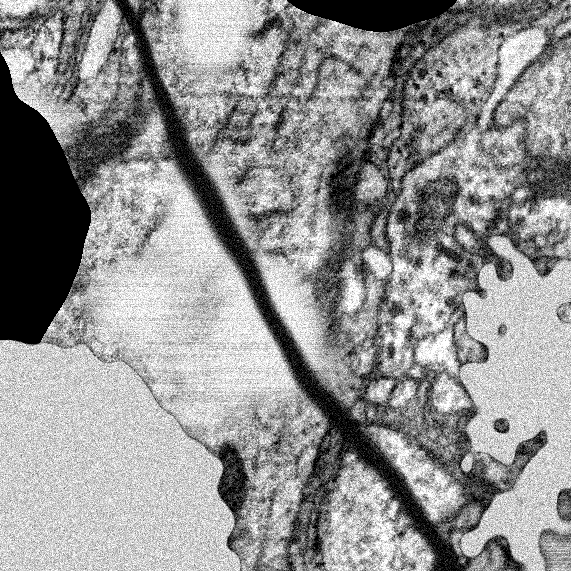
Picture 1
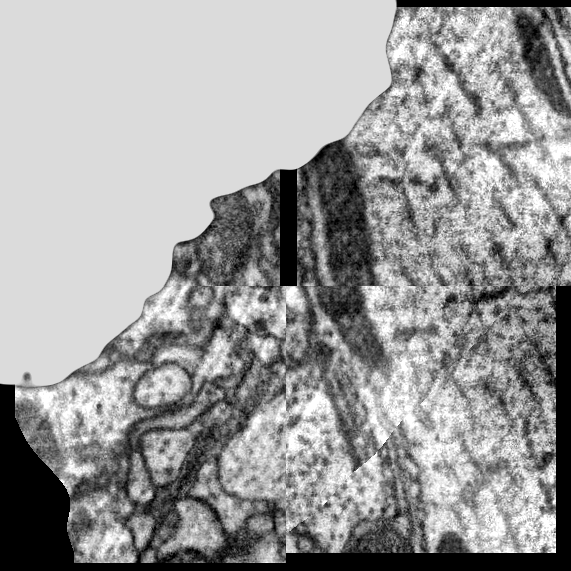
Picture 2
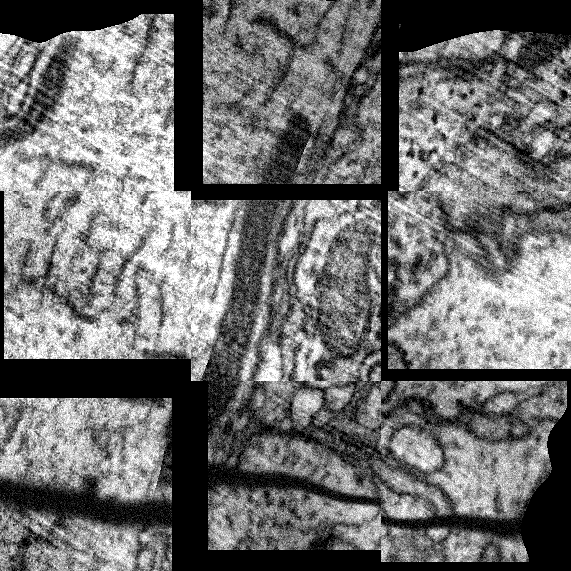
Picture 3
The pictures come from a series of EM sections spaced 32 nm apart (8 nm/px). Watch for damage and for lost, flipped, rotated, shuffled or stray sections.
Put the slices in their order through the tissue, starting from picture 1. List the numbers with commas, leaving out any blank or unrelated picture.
1, 3, 2

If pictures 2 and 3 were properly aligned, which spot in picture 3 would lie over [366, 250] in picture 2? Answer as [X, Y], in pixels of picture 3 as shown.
[237, 274]

